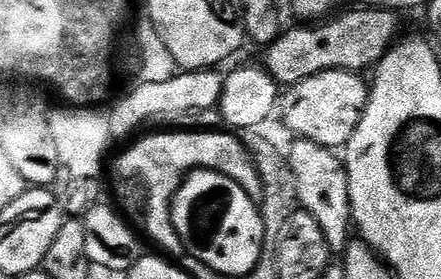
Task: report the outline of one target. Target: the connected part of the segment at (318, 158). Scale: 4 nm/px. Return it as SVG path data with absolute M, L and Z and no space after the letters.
M297 138L294 146L287 150L289 167L295 172L295 188L297 189L297 201L300 209L315 216L319 228L323 228L323 237L327 239L330 251L334 255L341 256L345 253L345 247L351 241L351 223L353 209L349 203L349 181L345 171L345 163L337 158L332 149L320 146L306 138Z

